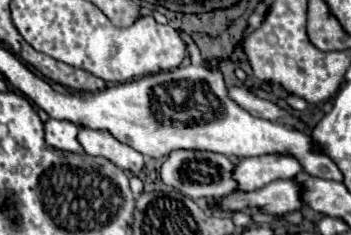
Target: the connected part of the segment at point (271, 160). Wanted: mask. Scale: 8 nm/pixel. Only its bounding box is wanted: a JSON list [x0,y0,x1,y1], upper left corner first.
[232,154,300,192]

